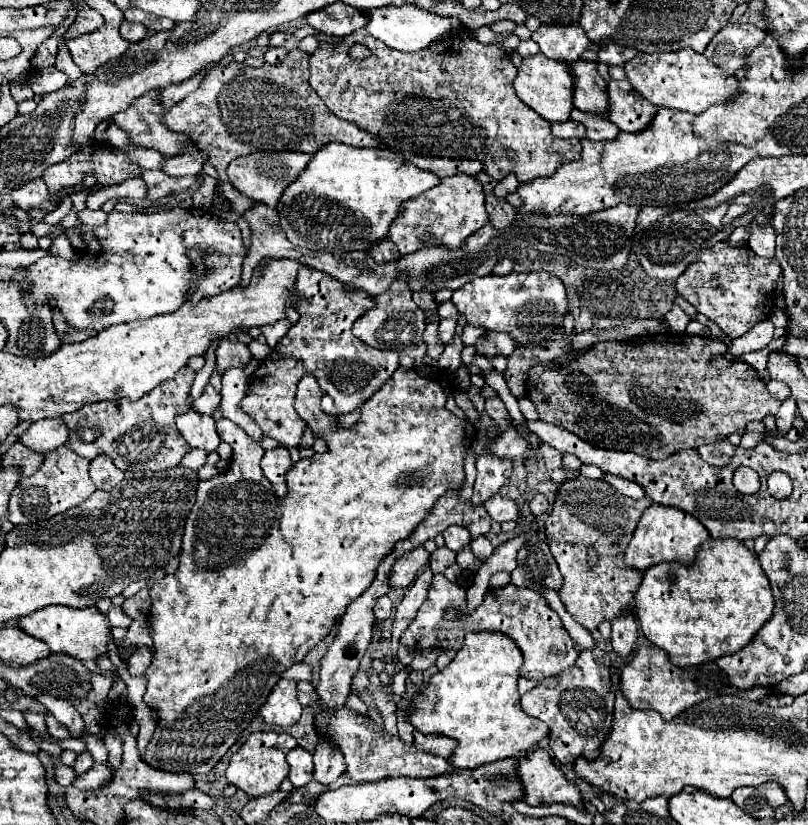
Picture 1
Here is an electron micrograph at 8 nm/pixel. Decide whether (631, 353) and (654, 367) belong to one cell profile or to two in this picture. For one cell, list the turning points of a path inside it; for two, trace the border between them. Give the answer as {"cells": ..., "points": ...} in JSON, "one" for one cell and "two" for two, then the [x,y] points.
{"cells":"one","points":[[642,360]]}

